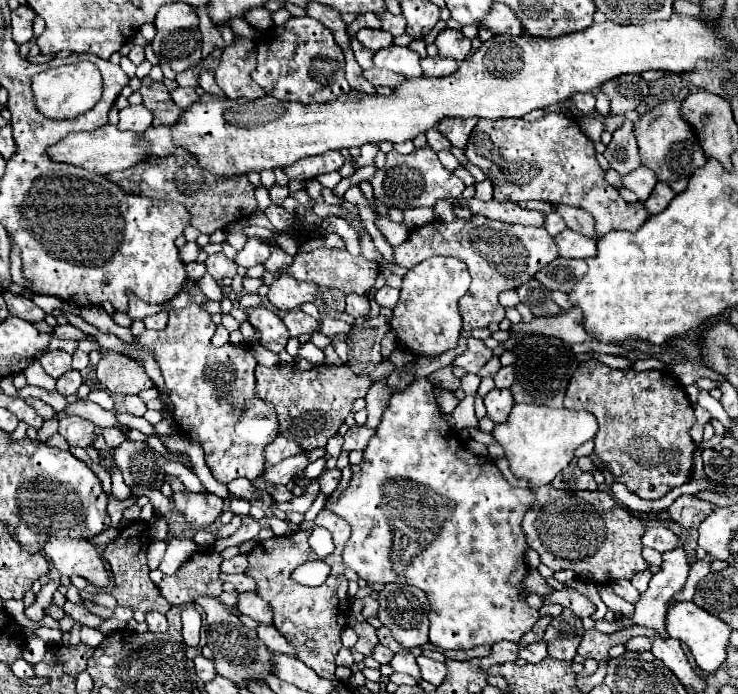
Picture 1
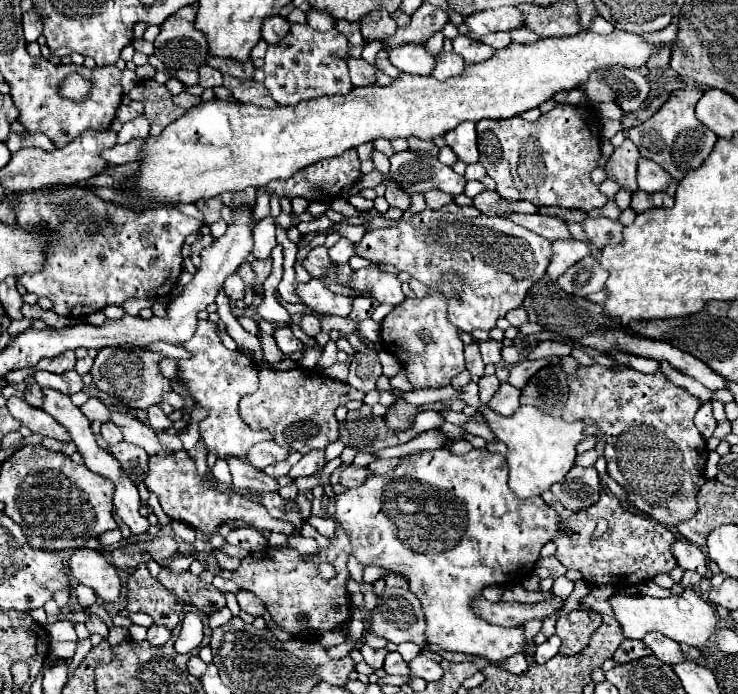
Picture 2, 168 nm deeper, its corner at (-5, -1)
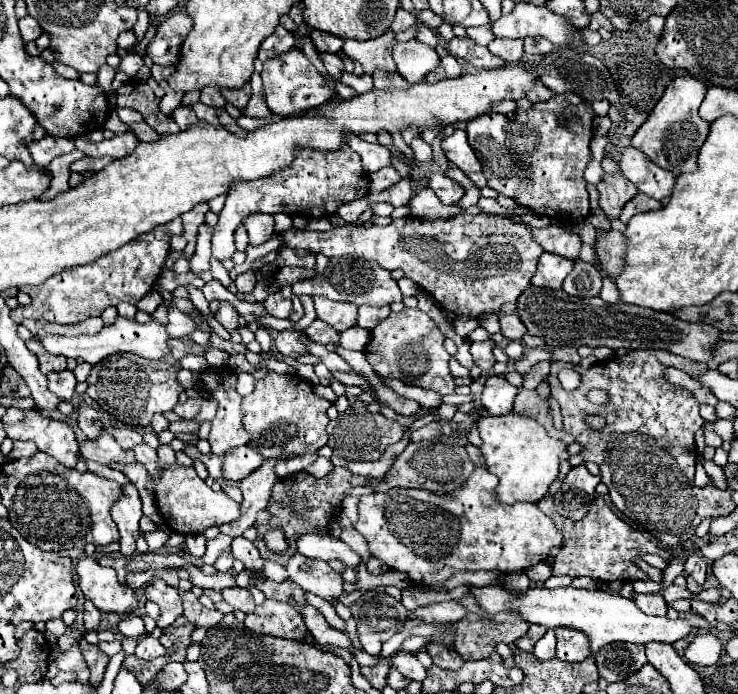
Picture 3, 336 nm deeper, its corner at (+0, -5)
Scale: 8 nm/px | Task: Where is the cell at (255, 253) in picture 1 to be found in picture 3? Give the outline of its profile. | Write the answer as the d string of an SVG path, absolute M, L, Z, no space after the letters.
M255 212L255 214L249 214L243 220L243 226L247 228L251 244L259 246L265 240L269 240L271 234L273 234L273 216L271 214L263 214L263 212Z

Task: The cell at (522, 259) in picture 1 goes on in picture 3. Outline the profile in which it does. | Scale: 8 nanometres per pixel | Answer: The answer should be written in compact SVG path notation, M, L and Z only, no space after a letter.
M459 214L453 218L437 218L437 220L419 220L405 218L393 220L389 226L335 226L329 232L315 230L283 230L279 232L285 248L291 250L309 250L313 254L331 256L357 256L365 260L373 260L387 270L401 268L407 278L417 282L423 290L427 290L443 310L455 316L481 318L489 314L499 314L499 306L505 302L517 302L519 294L531 284L531 278L537 270L537 260L543 254L543 248L533 240L531 228L525 224L517 224L507 218L497 218L489 214Z

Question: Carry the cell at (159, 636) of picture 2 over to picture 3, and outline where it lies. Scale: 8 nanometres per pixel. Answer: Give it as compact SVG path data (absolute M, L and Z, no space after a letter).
M145 636L145 638L141 638L139 640L139 644L137 644L137 650L135 650L135 656L137 658L141 658L141 660L153 660L153 658L159 658L159 656L163 656L165 654L165 648L159 644L159 640L157 638L153 638L153 636Z

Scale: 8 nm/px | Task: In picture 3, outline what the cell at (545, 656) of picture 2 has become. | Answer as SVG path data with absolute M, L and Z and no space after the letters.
M547 630L545 636L535 642L533 654L539 660L551 660L551 658L555 658L555 632L553 630Z

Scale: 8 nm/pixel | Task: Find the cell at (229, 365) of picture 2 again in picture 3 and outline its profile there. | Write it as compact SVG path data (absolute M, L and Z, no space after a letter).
M207 370L201 374L203 390L215 396L219 402L217 414L211 420L211 454L221 456L229 448L247 444L247 432L243 430L243 410L241 410L241 396L235 390L237 376L231 370Z

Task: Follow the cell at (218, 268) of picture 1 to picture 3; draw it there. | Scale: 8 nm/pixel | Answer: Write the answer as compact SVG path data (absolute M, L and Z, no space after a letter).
M221 302L221 306L219 306L219 310L217 310L215 318L217 318L217 322L219 322L227 332L237 330L239 314L237 314L237 310L235 310L229 302Z

